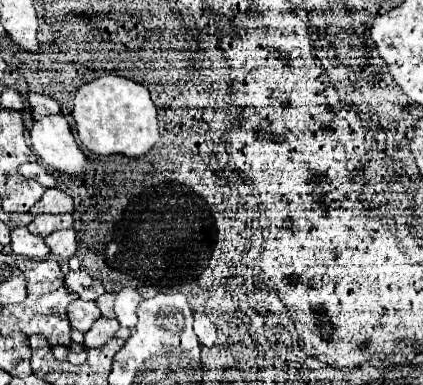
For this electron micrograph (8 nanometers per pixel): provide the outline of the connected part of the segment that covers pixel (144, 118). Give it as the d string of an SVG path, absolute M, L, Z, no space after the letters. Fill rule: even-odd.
M101 76L75 94L73 108L79 140L95 154L125 154L125 156L143 156L159 142L157 126L157 108L151 100L149 90L121 76Z

